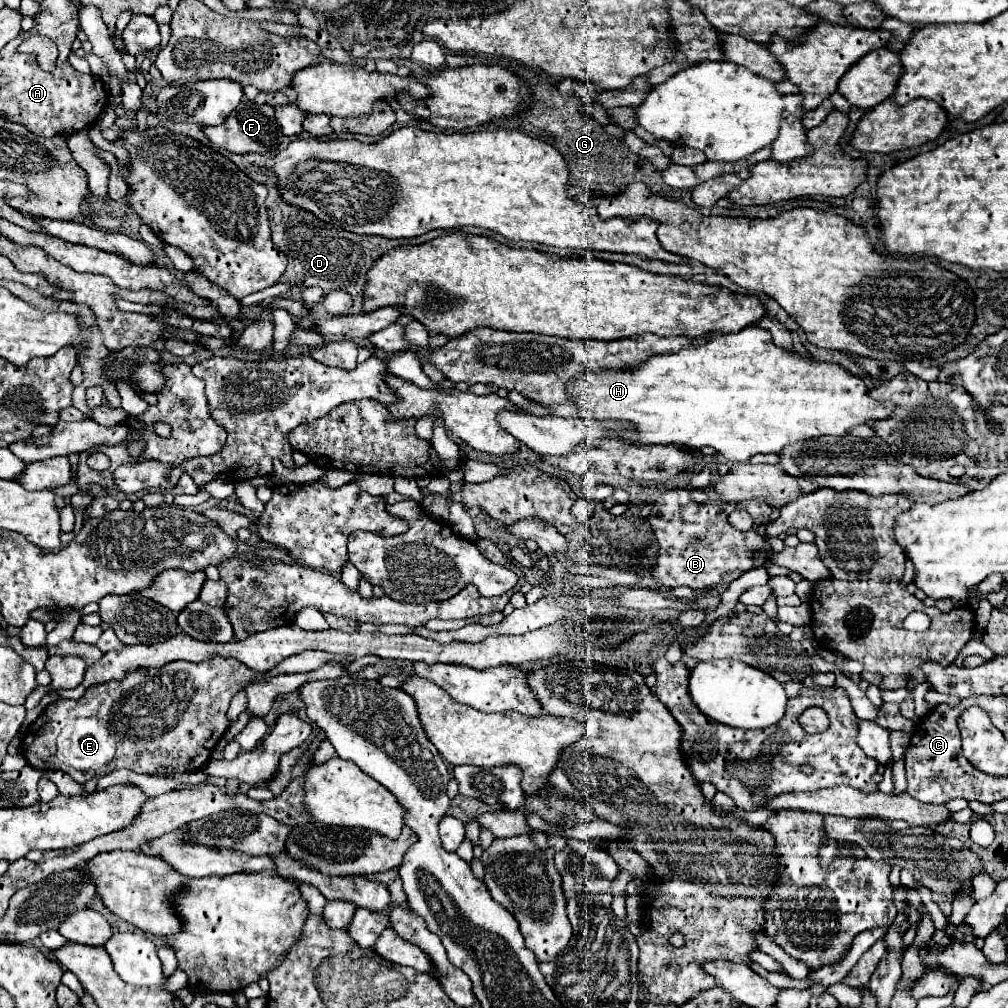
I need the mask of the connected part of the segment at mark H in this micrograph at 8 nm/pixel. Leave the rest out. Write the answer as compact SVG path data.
M754 325L746 327L738 333L724 333L724 335L710 333L708 341L702 343L702 345L690 345L690 347L684 347L676 353L662 353L662 355L656 355L656 357L648 357L648 361L642 361L642 365L632 367L632 369L622 369L622 371L620 369L608 369L608 371L600 371L600 373L584 373L578 379L568 381L566 393L576 403L578 411L580 411L578 413L580 419L586 419L590 423L592 421L624 421L624 423L628 423L630 427L622 429L620 435L618 435L618 439L622 439L626 443L632 443L636 447L686 445L686 447L692 447L692 449L702 449L702 447L708 445L708 447L714 447L720 455L724 455L728 461L736 461L736 463L748 461L756 453L780 453L784 445L796 443L800 439L814 439L814 437L820 437L820 435L846 435L852 427L864 425L864 423L870 423L870 421L876 421L876 419L886 419L894 411L892 403L880 403L880 401L872 399L860 377L854 377L852 373L844 371L842 367L838 367L834 363L816 363L816 361L806 359L798 353L782 351L780 347L774 345L774 341L772 341L772 337L766 329L760 329L760 327L754 327Z

